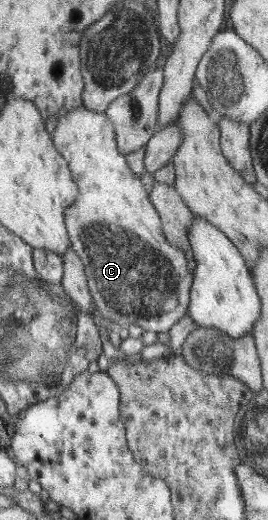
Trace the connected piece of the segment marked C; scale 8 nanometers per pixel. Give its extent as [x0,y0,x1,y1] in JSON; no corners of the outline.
[53,105,193,332]

